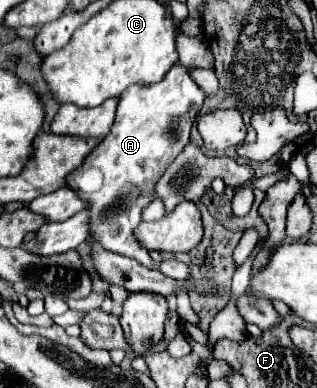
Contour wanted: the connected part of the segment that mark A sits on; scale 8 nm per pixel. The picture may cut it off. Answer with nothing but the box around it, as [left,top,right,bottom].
[68,64,206,280]

